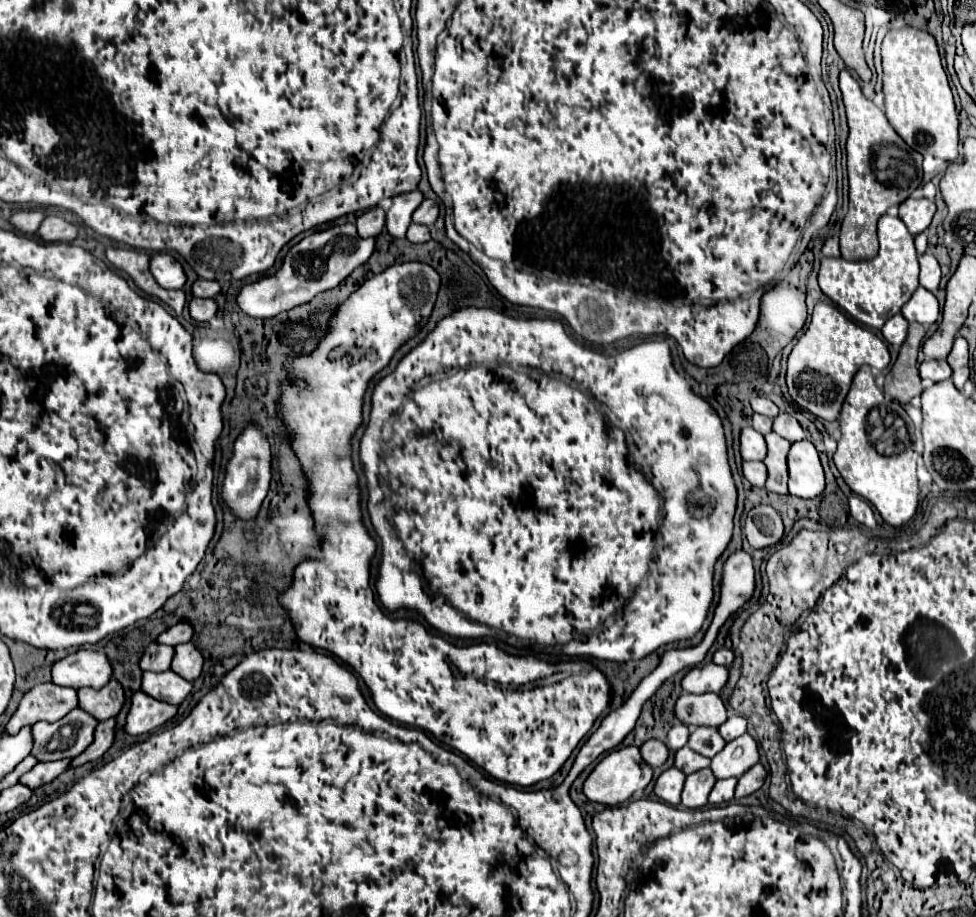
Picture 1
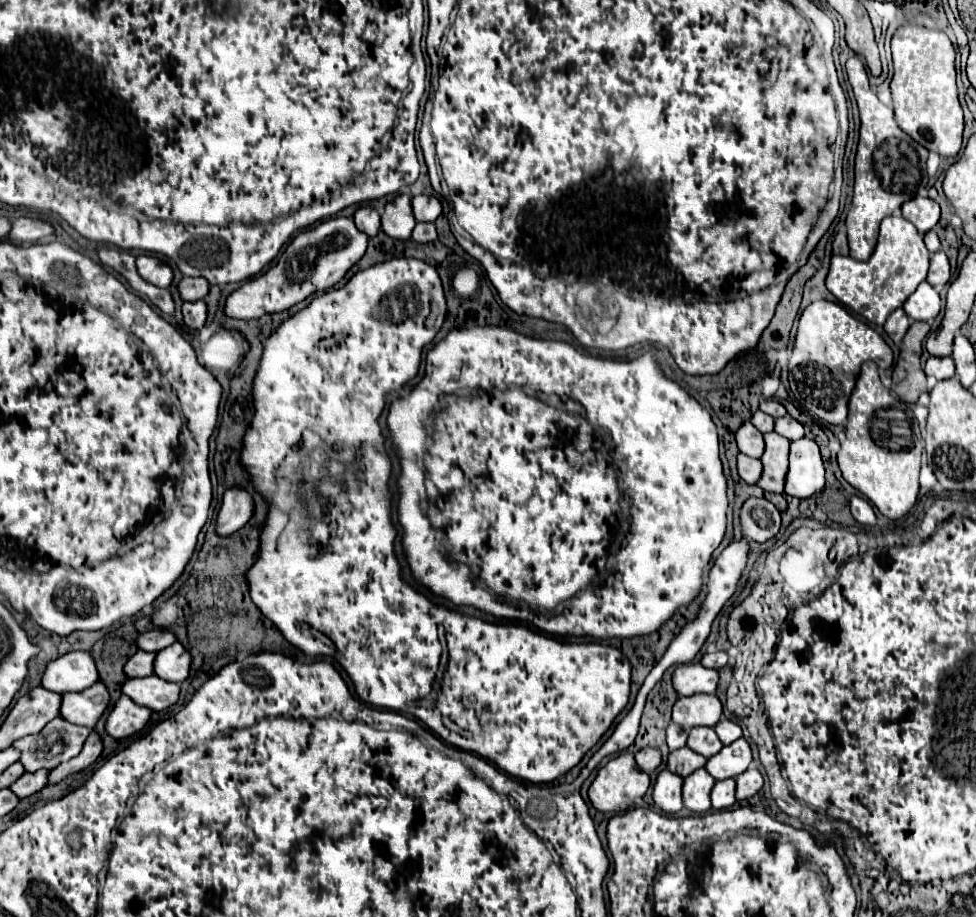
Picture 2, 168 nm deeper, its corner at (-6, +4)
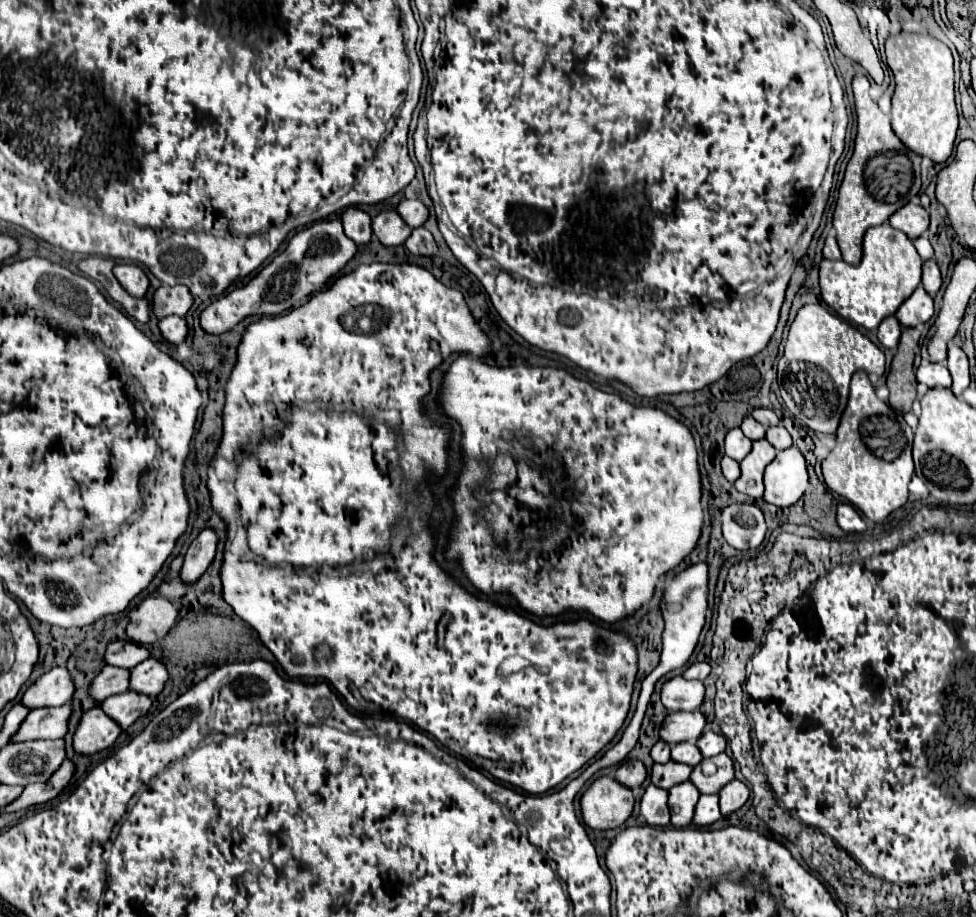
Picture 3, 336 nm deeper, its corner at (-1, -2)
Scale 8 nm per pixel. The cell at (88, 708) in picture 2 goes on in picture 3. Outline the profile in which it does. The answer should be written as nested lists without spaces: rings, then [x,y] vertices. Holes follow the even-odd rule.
[[[70,704],[58,708],[36,708],[22,722],[22,728],[12,738],[12,742],[36,740],[36,738],[44,738],[44,740],[64,738],[68,732],[70,716],[72,716]]]

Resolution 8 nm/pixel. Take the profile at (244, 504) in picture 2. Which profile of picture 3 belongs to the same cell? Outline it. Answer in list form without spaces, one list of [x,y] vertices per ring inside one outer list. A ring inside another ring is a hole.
[[[204,528],[200,536],[190,544],[186,556],[184,556],[184,568],[182,568],[182,580],[184,582],[196,582],[210,562],[214,560],[218,546],[218,534],[214,528]]]

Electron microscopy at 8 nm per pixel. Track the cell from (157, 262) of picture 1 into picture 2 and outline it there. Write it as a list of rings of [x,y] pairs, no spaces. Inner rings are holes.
[[[143,254],[143,256],[137,256],[135,266],[137,266],[139,276],[141,276],[145,282],[157,286],[157,288],[169,288],[171,282],[173,282],[173,272],[171,272],[171,268],[169,268],[165,262],[153,258],[153,256],[145,256],[145,254]]]

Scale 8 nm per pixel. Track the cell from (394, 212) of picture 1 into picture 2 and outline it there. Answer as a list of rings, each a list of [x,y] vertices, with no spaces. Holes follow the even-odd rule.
[[[399,194],[395,200],[391,200],[385,206],[385,212],[381,216],[381,228],[387,236],[397,240],[411,238],[411,232],[415,228],[415,216],[411,210],[411,196]]]

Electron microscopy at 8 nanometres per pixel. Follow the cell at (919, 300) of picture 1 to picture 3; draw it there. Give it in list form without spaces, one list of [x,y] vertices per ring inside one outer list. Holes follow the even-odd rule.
[[[918,286],[908,300],[902,302],[902,306],[896,312],[896,318],[900,324],[908,328],[916,328],[920,324],[926,324],[934,316],[934,300],[926,294],[922,286]]]

